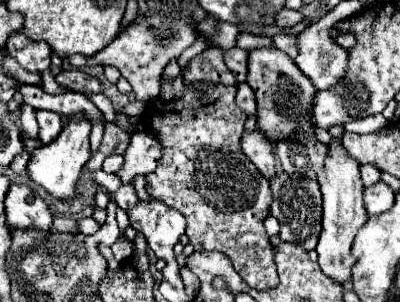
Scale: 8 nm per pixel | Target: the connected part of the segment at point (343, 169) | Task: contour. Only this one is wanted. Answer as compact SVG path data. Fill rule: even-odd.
M332 139L328 145L328 157L324 161L324 169L318 171L318 185L322 191L322 233L318 241L318 263L320 269L334 281L346 283L352 277L352 265L356 257L352 255L352 241L358 229L368 221L368 211L362 201L362 179L360 179L360 163L344 149L342 139Z

